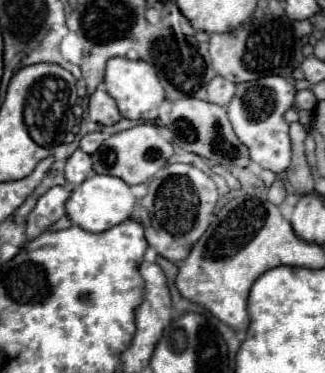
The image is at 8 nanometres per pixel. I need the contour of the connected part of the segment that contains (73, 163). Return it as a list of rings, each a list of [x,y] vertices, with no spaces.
[[[77,149],[65,165],[65,179],[73,185],[79,185],[85,181],[85,177],[91,173],[91,157],[87,153],[83,153],[81,149]]]

